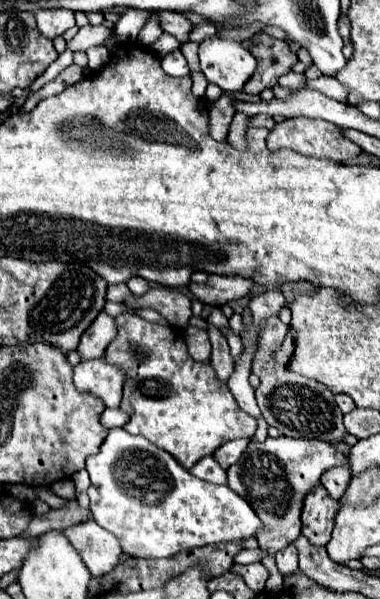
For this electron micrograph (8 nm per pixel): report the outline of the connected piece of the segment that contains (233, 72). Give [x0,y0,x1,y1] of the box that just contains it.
[199,35,257,91]

